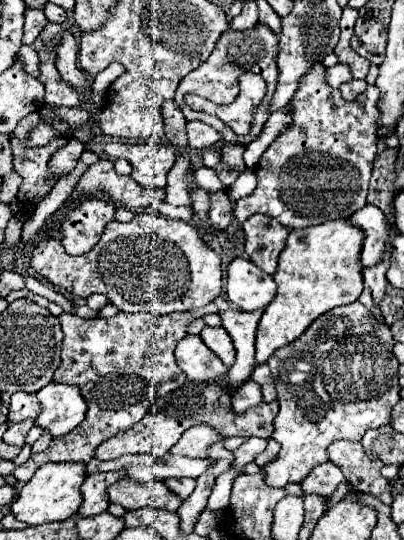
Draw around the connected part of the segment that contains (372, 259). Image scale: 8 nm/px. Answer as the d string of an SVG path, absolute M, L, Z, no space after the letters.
M366 204L362 210L350 216L350 222L360 226L366 232L364 248L362 248L362 264L366 268L376 266L382 260L382 254L386 250L386 238L388 238L386 216L376 206Z

